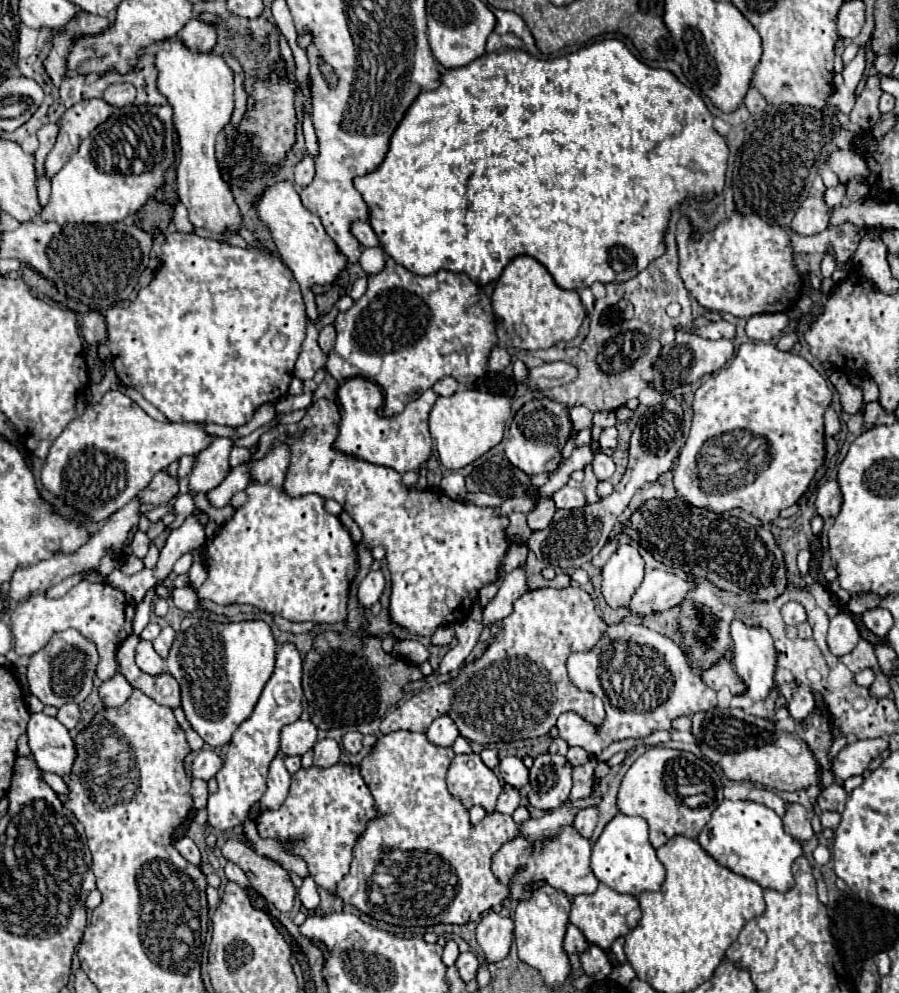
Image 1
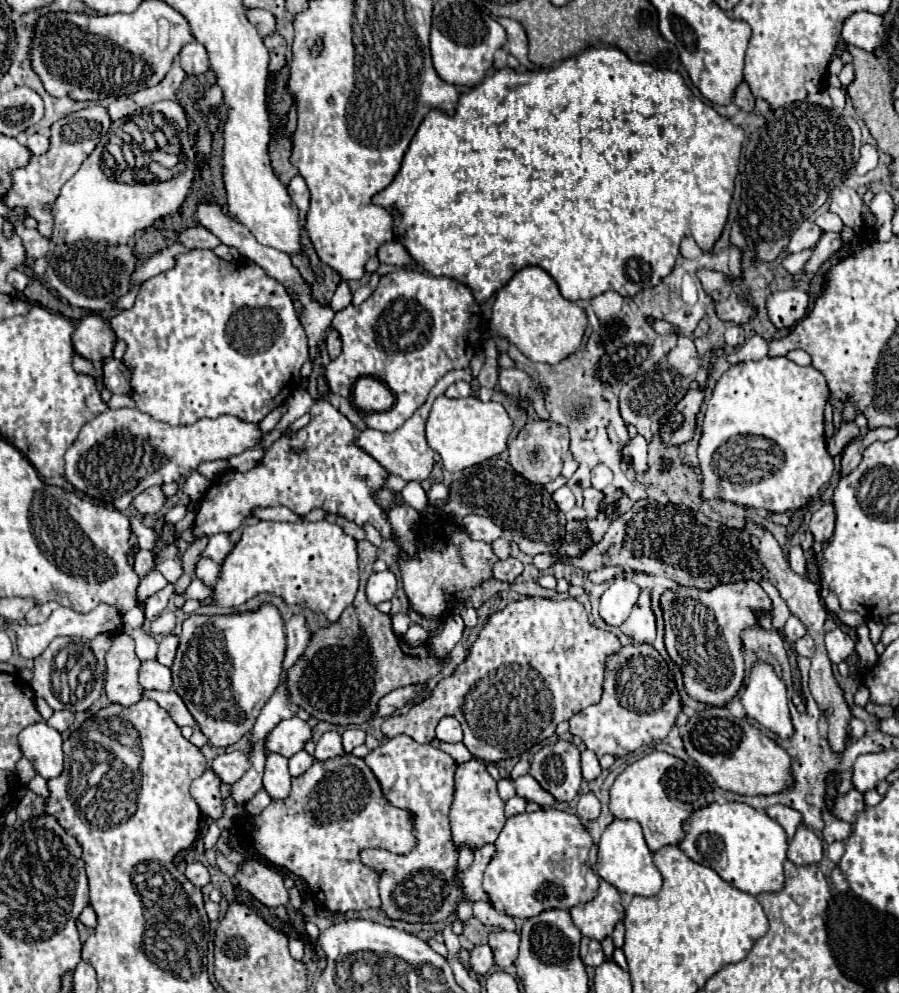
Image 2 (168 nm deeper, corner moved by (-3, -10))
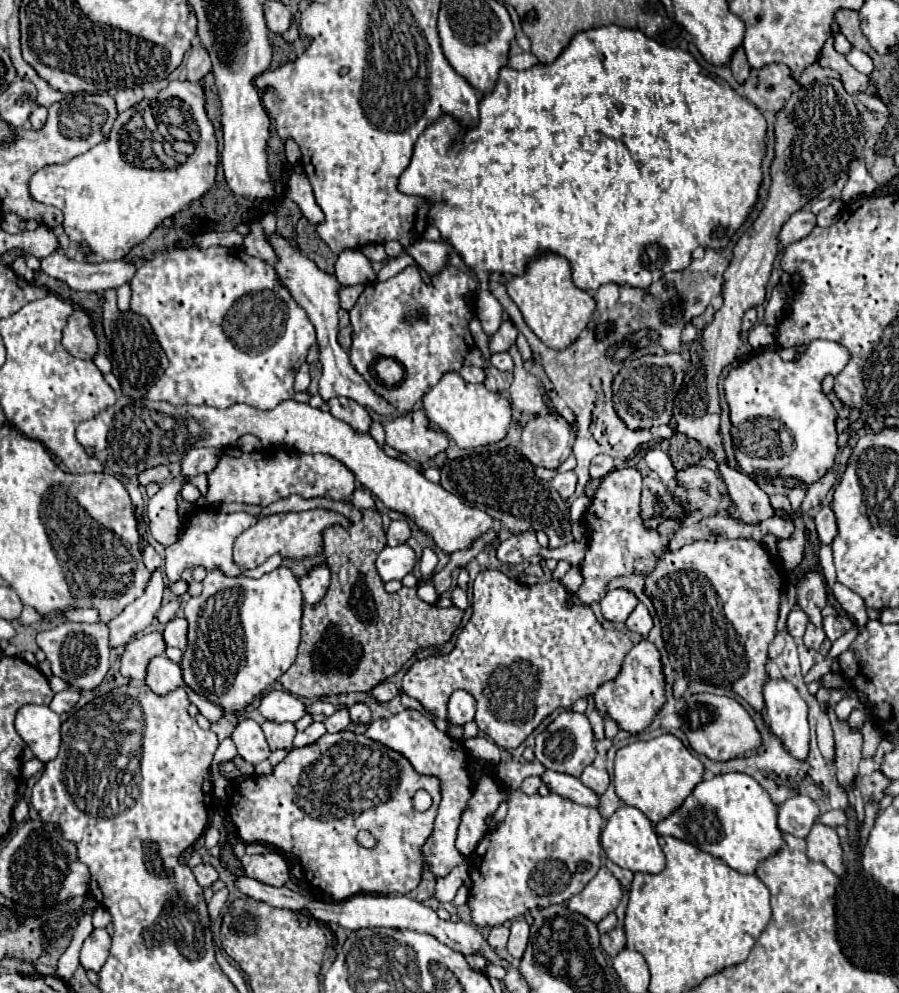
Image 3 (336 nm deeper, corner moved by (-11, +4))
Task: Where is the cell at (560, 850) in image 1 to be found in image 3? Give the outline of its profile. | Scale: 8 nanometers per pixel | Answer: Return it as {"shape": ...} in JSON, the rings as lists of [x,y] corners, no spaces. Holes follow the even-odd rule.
{"shape":[[[513,790],[509,794],[509,810],[505,820],[493,830],[487,832],[469,864],[471,888],[469,888],[469,910],[471,920],[477,928],[493,928],[503,922],[511,922],[521,918],[533,908],[547,908],[551,904],[565,904],[573,894],[579,894],[583,886],[597,874],[601,866],[601,824],[603,818],[597,808],[581,806],[573,800],[567,800],[555,792],[541,796],[527,796],[521,790]]]}

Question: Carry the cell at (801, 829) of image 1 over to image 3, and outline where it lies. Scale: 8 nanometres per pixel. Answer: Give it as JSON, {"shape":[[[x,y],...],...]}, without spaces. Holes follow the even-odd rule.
{"shape":[[[815,822],[811,834],[807,836],[807,856],[813,862],[825,864],[837,876],[841,876],[845,872],[843,848],[841,848],[839,836],[833,828],[829,828],[821,822]]]}

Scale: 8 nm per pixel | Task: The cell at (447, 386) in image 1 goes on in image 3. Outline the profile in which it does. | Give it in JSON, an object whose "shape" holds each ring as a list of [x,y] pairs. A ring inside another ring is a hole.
{"shape":[[[463,366],[463,368],[459,370],[459,374],[461,374],[467,382],[483,382],[483,380],[485,380],[483,368],[477,368],[477,366]]]}

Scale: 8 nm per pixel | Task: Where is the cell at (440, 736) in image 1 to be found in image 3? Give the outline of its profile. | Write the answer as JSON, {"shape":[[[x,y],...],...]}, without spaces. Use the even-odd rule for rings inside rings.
{"shape":[[[455,690],[449,698],[449,722],[467,724],[475,716],[475,698],[467,690]]]}

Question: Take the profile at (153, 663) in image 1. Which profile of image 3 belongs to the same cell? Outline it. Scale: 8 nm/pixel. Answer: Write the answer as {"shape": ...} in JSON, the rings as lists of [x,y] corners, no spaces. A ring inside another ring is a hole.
{"shape":[[[157,656],[149,662],[147,668],[147,678],[145,684],[159,696],[165,696],[169,692],[173,692],[175,688],[183,686],[183,678],[181,678],[181,668],[179,664],[171,662],[167,656]]]}

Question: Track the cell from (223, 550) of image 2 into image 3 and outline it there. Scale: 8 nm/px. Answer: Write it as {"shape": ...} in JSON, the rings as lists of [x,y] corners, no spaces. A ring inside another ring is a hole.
{"shape":[[[211,508],[195,510],[187,518],[187,526],[183,528],[183,534],[177,542],[165,548],[165,574],[171,582],[177,582],[185,568],[189,568],[189,558],[195,558],[195,566],[203,566],[205,570],[219,570],[225,576],[241,576],[245,570],[233,560],[233,542],[235,538],[249,528],[253,522],[257,522],[259,516],[247,514],[247,512],[233,512],[233,514],[221,514]]]}

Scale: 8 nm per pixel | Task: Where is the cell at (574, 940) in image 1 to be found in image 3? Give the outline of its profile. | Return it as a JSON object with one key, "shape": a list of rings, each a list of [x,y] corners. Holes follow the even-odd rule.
{"shape":[[[617,926],[609,934],[603,934],[601,936],[601,946],[611,958],[617,956],[625,948],[625,932],[623,932],[623,928]]]}

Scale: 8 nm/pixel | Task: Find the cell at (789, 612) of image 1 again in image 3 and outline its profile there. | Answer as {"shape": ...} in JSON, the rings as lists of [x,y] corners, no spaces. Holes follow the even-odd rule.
{"shape":[[[795,606],[795,608],[791,610],[789,618],[787,618],[787,632],[789,632],[793,638],[801,638],[801,636],[805,634],[807,622],[809,622],[807,614],[805,614],[799,606]]]}

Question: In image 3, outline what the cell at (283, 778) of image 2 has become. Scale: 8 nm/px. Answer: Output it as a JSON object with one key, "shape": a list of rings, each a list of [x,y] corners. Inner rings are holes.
{"shape":[[[263,722],[261,724],[263,732],[265,732],[265,738],[271,746],[271,750],[277,750],[277,748],[287,748],[291,750],[293,748],[293,738],[297,734],[295,726],[291,722],[283,722],[283,724],[277,724],[277,722]]]}

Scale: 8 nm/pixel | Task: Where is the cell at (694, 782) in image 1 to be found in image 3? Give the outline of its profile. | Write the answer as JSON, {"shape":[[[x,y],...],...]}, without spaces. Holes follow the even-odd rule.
{"shape":[[[661,734],[647,742],[633,742],[615,754],[615,792],[629,804],[639,808],[651,822],[667,818],[691,794],[693,786],[703,780],[701,760],[673,734]]]}

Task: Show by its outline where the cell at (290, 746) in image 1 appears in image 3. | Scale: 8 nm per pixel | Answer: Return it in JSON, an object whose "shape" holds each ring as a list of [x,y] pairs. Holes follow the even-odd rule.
{"shape":[[[267,690],[259,698],[257,710],[271,722],[297,722],[305,714],[305,704],[285,690]]]}

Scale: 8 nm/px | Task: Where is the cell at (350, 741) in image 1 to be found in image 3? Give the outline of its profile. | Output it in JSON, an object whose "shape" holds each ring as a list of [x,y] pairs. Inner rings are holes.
{"shape":[[[365,702],[353,704],[353,706],[349,708],[349,712],[351,712],[351,720],[353,720],[355,724],[369,724],[369,720],[371,720],[371,710],[369,710],[369,706],[367,706]]]}

